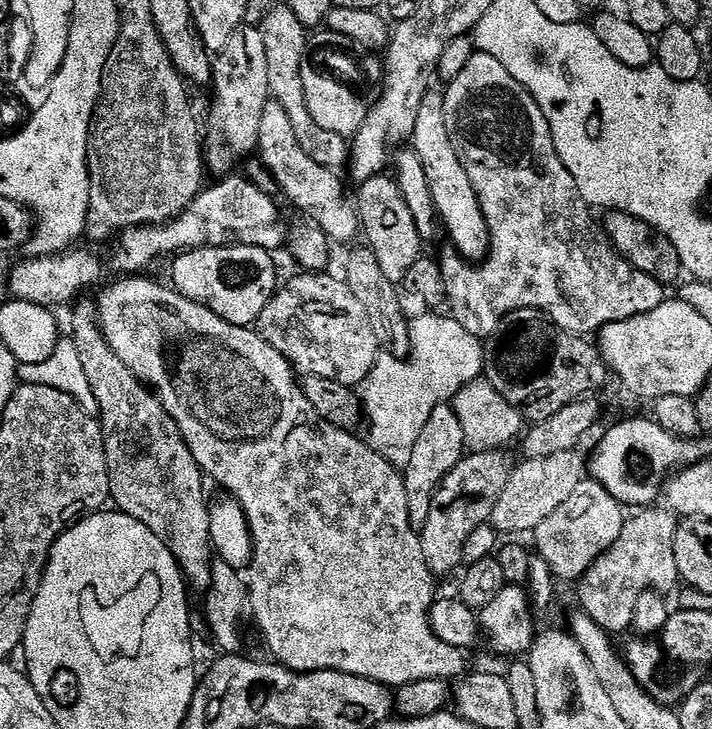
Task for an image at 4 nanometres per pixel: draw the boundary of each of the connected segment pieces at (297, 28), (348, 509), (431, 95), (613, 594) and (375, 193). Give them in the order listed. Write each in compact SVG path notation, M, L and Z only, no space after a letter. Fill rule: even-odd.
M278 6L267 14L266 18L259 25L262 34L262 42L265 43L267 62L267 84L269 95L282 106L290 122L292 122L294 134L302 145L302 150L314 162L333 170L340 170L349 163L350 144L345 137L338 136L323 130L318 122L310 115L306 107L305 95L302 87L301 66L306 59L308 52L308 30L300 20L293 14L292 9L287 6Z
M132 274L127 278L120 278L117 284L112 284L104 293L100 296L100 301L95 301L94 307L98 317L98 323L100 325L101 332L104 333L104 340L110 346L110 350L114 354L118 354L118 358L124 363L124 365L131 370L135 376L139 376L143 383L151 386L156 396L160 399L160 405L165 408L170 414L170 418L176 420L178 430L182 434L182 438L190 446L190 454L194 454L194 458L198 462L200 471L204 473L205 477L209 481L217 480L222 487L225 488L227 495L231 499L236 500L242 506L242 510L246 514L248 519L248 525L252 531L252 562L250 565L250 573L252 572L252 580L250 576L250 612L254 617L256 615L256 624L260 627L260 632L264 635L264 640L268 643L268 648L273 652L275 663L284 665L285 668L289 668L291 672L321 672L322 670L334 670L335 672L341 672L342 674L354 674L355 676L361 676L362 678L370 678L374 682L379 684L387 684L393 689L401 688L403 684L409 684L410 682L422 682L423 680L447 680L449 682L455 681L457 678L465 675L466 667L464 668L464 656L465 653L459 648L447 645L446 642L442 642L442 639L438 638L437 634L431 628L431 622L429 620L429 612L432 608L434 601L437 599L438 593L436 593L437 581L434 579L434 573L428 568L426 562L426 554L422 554L422 542L420 541L420 533L417 529L410 526L410 510L406 506L406 486L404 485L404 477L401 469L396 468L393 464L382 457L371 447L368 442L359 440L358 437L354 436L349 429L339 428L336 425L331 425L330 422L324 421L319 416L318 411L314 410L314 406L310 404L309 398L306 398L301 381L297 378L297 369L293 368L292 363L288 361L278 350L274 350L274 346L270 346L270 342L266 342L260 337L259 331L253 330L252 328L243 328L242 326L234 326L230 322L226 322L222 318L218 318L218 314L214 314L210 310L206 310L206 306L202 306L198 302L193 300L187 300L183 294L176 291L175 288L169 286L167 283L159 284L156 280L147 280L147 275L144 274ZM160 344L164 344L166 351L172 355L172 365L167 368L166 365L160 361Z
M430 90L426 98L422 98L422 106L418 106L418 122L414 122L410 137L410 148L418 154L422 170L426 170L426 182L430 182L430 194L434 198L436 215L443 231L445 228L449 238L453 240L449 241L455 245L460 255L469 261L483 261L488 254L490 234L486 218L482 214L482 206L478 202L478 194L474 190L474 182L470 182L470 174L466 174L466 166L462 166L458 150L454 150L454 142L450 142L450 130L446 130L443 91Z
M648 506L637 512L640 512L637 516L625 519L618 542L599 556L578 581L583 615L609 634L632 628L634 609L642 594L650 591L668 594L675 584L681 583L678 562L674 562L677 517L664 506Z
M381 174L361 183L358 211L360 227L367 247L371 248L374 258L378 258L378 266L386 278L394 285L403 285L406 274L410 274L410 266L422 258L422 241L418 234L418 226L414 222L414 214L410 214L410 206L406 206L406 198L402 198L402 190L391 175Z

